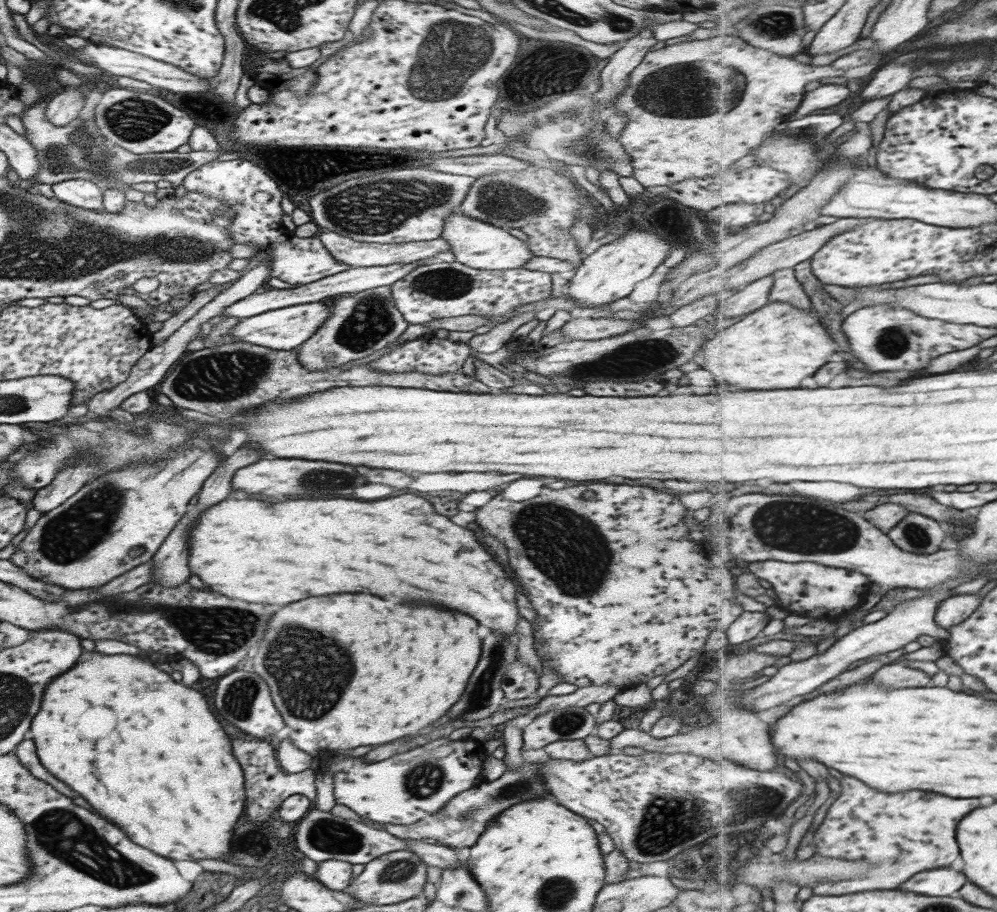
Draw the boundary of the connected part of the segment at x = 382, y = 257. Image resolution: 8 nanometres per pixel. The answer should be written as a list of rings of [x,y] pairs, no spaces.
[[[319,231],[317,238],[325,247],[328,254],[331,255],[337,262],[346,264],[353,268],[359,267],[376,267],[387,266],[390,264],[412,263],[419,259],[433,258],[437,252],[449,250],[449,245],[446,240],[440,236],[433,240],[408,242],[399,244],[379,244],[379,243],[364,243],[351,240],[349,237],[341,236],[336,232]]]

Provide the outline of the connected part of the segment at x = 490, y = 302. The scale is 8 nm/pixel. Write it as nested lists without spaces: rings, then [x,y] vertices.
[[[457,261],[421,265],[390,284],[396,309],[408,324],[424,324],[437,318],[475,315],[492,316],[496,321],[513,308],[537,302],[550,295],[549,273],[524,267],[507,270],[479,270]]]

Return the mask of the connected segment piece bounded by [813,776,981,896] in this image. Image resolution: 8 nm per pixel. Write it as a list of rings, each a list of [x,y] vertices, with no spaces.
[[[845,776],[843,796],[831,806],[823,826],[816,830],[813,844],[815,856],[853,856],[855,860],[869,860],[871,872],[863,880],[847,880],[837,884],[819,884],[813,890],[819,896],[843,896],[863,890],[893,890],[923,870],[953,864],[961,850],[957,844],[959,822],[981,806],[979,798],[951,798],[937,792],[879,792],[865,782]]]

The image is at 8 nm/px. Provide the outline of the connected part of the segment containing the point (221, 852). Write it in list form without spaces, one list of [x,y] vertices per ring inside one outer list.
[[[89,652],[87,660],[77,662],[73,668],[69,668],[69,672],[57,676],[57,680],[51,680],[45,686],[45,692],[41,696],[41,704],[39,710],[33,715],[30,722],[30,734],[28,736],[35,747],[38,761],[43,768],[57,777],[57,780],[64,782],[71,790],[75,790],[81,798],[87,800],[87,804],[97,810],[101,816],[113,820],[115,824],[121,826],[121,830],[131,836],[129,840],[133,840],[137,846],[143,846],[159,856],[171,858],[170,861],[181,860],[199,860],[199,858],[209,858],[212,860],[228,861],[231,858],[229,853],[229,838],[233,832],[235,822],[241,816],[241,808],[243,808],[243,774],[240,764],[235,762],[233,754],[231,754],[231,746],[227,736],[223,734],[221,726],[217,724],[217,720],[213,718],[213,714],[209,712],[209,706],[205,702],[205,698],[191,690],[185,688],[183,684],[173,682],[165,672],[161,672],[159,668],[155,668],[153,664],[149,664],[147,660],[135,658],[135,656],[127,656],[127,654],[97,654],[97,652]]]

